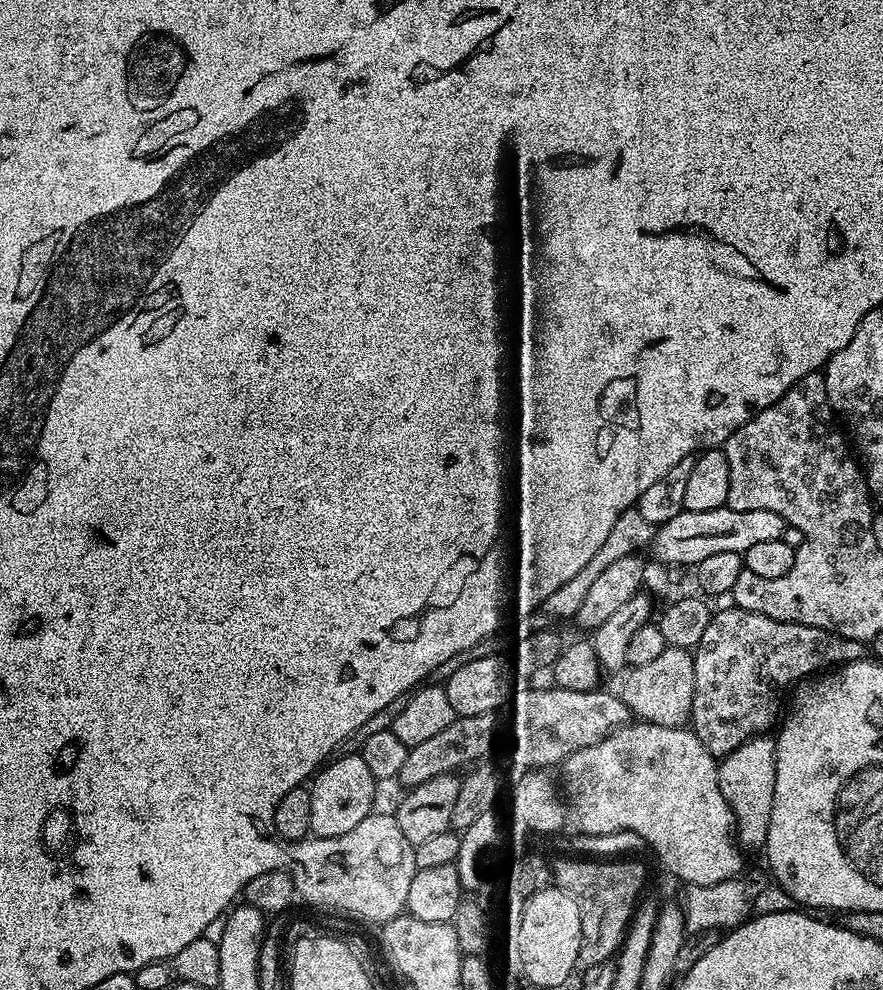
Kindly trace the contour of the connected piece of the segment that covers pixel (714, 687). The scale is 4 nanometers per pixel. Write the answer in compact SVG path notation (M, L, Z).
M735 606L727 607L721 612L713 611L710 626L702 633L702 642L696 644L692 658L694 706L690 727L717 758L738 750L752 736L771 733L782 716L780 699L784 691L786 696L789 689L805 678L866 656L865 641L842 638L814 626L766 618L766 614L754 614Z

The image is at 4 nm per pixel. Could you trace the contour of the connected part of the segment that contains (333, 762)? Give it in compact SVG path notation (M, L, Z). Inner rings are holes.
M358 754L339 756L329 759L315 773L310 784L310 826L312 827L311 835L313 837L347 834L354 826L358 825L358 822L362 822L364 818L374 812L372 803L376 800L376 788L378 788L378 781L374 778L374 774L370 774L370 769L366 767L366 762L362 762L362 758Z

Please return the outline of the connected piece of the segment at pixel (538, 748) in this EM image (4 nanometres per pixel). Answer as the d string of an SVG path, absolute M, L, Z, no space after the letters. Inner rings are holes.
M520 688L511 693L512 721L508 724L508 740L512 743L512 760L520 770L548 770L551 764L563 765L572 752L594 746L617 728L629 723L628 707L615 691Z

